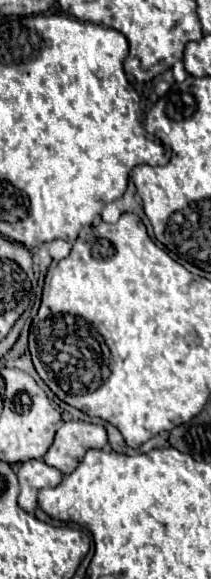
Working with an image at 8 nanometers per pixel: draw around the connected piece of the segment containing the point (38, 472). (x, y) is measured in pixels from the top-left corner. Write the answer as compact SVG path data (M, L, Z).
M26 460L20 464L18 480L20 480L18 504L28 514L34 514L38 490L48 486L58 486L62 482L62 472L48 466L44 460Z

